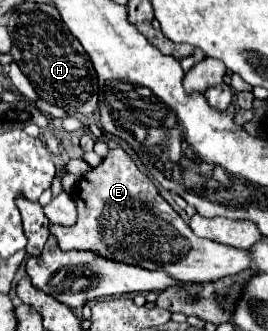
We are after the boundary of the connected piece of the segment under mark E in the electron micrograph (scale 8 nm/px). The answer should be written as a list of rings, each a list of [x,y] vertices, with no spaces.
[[[112,148],[104,162],[76,184],[72,198],[78,206],[78,222],[70,228],[50,226],[62,250],[92,250],[118,262],[162,270],[180,282],[200,284],[240,274],[252,266],[252,254],[248,250],[222,246],[220,242],[196,236],[158,194],[154,182],[138,170],[124,148]]]

